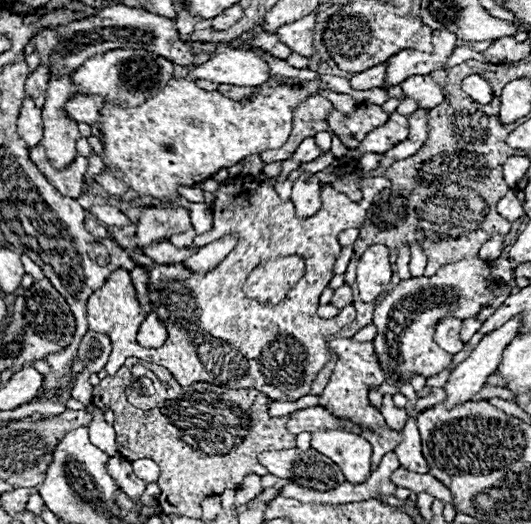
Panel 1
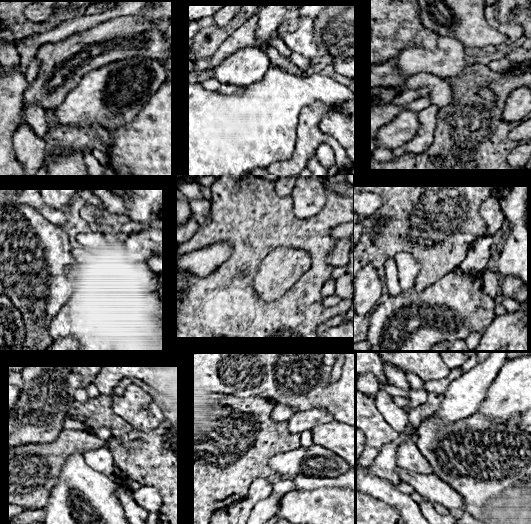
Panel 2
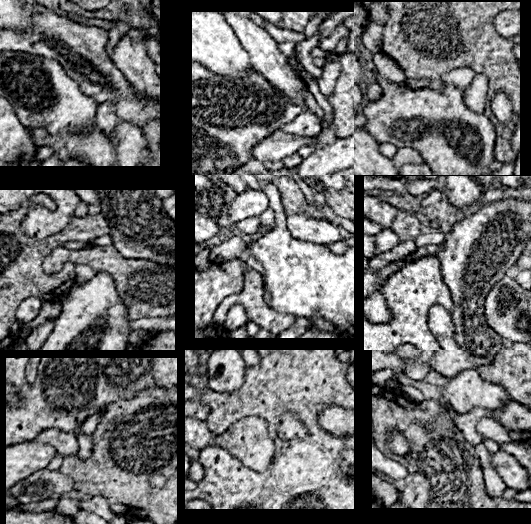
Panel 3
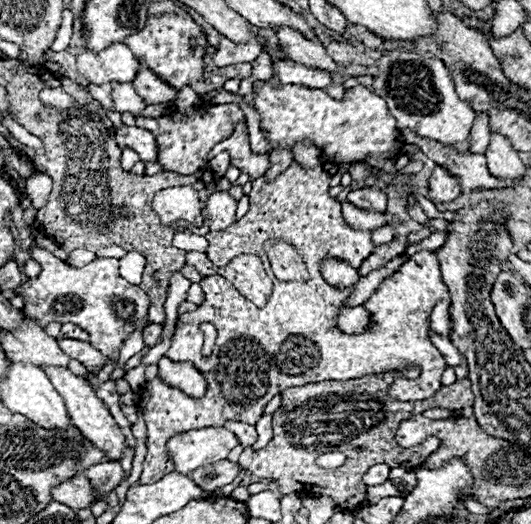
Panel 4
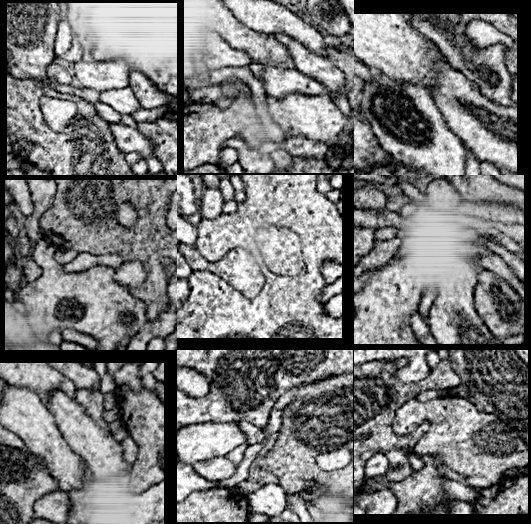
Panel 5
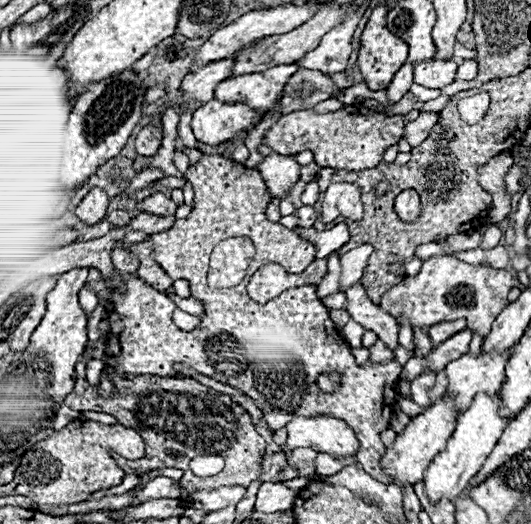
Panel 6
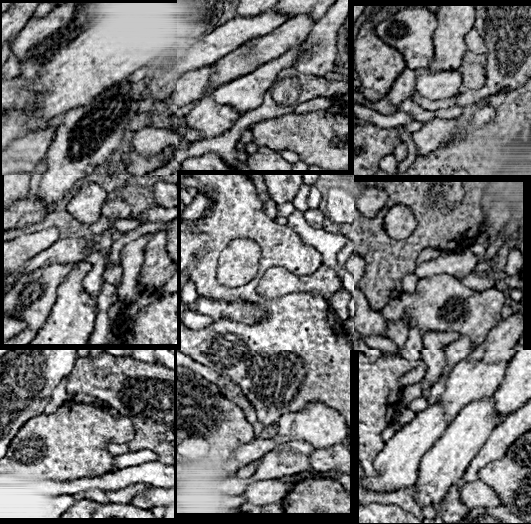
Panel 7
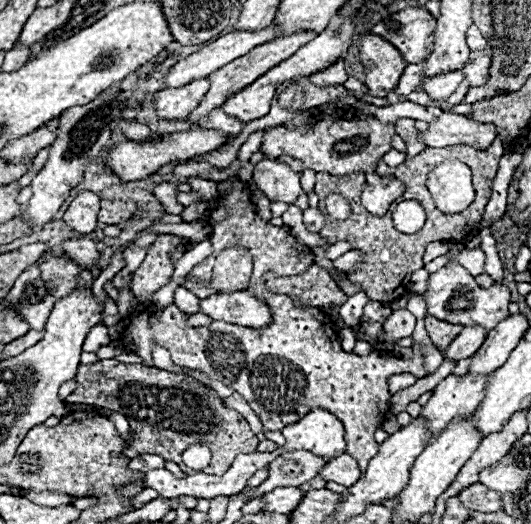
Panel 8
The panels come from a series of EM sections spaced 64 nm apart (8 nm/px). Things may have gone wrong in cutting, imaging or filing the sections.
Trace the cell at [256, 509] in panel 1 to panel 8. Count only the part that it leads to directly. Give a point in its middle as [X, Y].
[283, 501]

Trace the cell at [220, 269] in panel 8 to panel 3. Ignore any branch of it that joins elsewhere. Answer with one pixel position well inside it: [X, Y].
[289, 427]

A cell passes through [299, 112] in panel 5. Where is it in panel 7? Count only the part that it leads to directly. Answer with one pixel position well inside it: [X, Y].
[213, 120]

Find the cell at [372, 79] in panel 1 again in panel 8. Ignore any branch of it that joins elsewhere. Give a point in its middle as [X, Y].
[413, 75]

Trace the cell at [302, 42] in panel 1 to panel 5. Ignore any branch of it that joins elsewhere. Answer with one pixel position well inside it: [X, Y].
[216, 55]

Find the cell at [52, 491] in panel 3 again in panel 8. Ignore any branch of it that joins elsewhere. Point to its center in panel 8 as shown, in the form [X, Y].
[344, 470]

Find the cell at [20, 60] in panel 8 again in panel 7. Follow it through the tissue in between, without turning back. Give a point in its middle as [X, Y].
[12, 70]

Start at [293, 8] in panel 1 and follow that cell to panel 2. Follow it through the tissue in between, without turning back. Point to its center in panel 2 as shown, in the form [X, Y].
[274, 15]

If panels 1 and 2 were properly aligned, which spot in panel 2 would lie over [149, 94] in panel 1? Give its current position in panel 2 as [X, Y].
[145, 100]

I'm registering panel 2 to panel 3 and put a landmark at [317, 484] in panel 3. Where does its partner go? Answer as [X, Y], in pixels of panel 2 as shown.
[211, 332]

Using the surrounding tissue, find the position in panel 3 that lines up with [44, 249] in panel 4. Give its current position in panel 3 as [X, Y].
[386, 73]

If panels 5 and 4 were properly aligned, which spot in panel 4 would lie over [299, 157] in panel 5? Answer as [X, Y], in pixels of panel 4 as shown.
[295, 153]

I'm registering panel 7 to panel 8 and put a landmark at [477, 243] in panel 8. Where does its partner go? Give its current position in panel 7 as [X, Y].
[468, 249]

